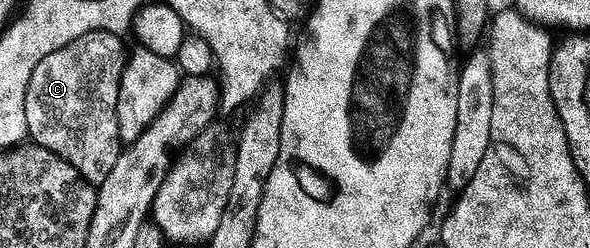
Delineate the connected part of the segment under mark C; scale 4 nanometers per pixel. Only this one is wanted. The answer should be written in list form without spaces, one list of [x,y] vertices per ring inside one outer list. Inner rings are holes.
[[[109,33],[82,36],[45,59],[34,71],[26,92],[28,138],[65,159],[96,189],[113,171],[117,156],[120,85],[127,58],[123,42]]]

